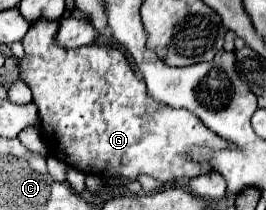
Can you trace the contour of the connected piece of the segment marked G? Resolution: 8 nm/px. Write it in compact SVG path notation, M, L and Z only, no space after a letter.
M41 19L33 23L21 41L25 47L25 59L19 61L23 67L21 79L33 91L33 103L39 109L43 141L53 157L59 157L61 161L73 165L75 169L87 175L97 175L103 179L109 177L135 179L137 175L145 173L159 181L167 181L193 175L197 177L209 171L207 165L191 163L189 159L185 159L185 151L191 145L203 145L211 149L229 147L225 139L219 139L215 133L211 133L191 111L171 109L167 105L153 101L145 89L143 79L137 79L133 75L129 63L125 61L119 49L105 45L89 45L77 49L59 47L55 45L57 27L59 21Z

